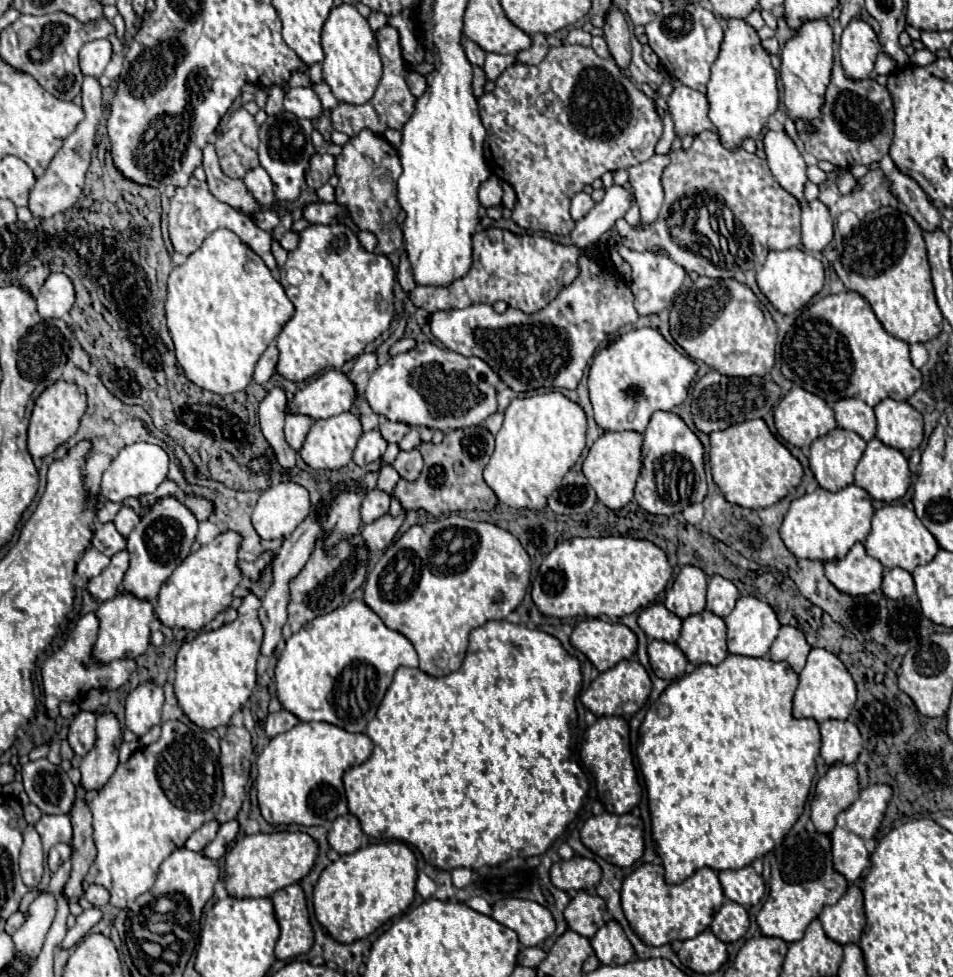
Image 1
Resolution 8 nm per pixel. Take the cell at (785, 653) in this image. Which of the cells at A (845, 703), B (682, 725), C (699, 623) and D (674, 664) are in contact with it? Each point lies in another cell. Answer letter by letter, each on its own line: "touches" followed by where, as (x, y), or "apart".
A: touches (805, 662)
B: touches (784, 661)
C: apart
D: apart

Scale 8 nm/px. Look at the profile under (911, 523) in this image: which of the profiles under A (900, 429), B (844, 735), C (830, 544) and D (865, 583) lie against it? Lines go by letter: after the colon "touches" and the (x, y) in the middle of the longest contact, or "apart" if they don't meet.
A: apart
B: apart
C: touches (871, 526)
D: touches (873, 557)

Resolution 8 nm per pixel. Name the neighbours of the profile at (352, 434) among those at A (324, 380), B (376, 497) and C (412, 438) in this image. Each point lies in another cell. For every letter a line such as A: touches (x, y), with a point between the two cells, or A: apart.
A: touches (332, 416)
B: apart
C: apart

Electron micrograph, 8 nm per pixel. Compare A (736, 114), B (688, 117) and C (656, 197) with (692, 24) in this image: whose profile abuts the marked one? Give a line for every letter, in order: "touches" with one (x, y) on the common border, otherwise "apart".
A: touches (715, 59)
B: touches (690, 87)
C: apart

